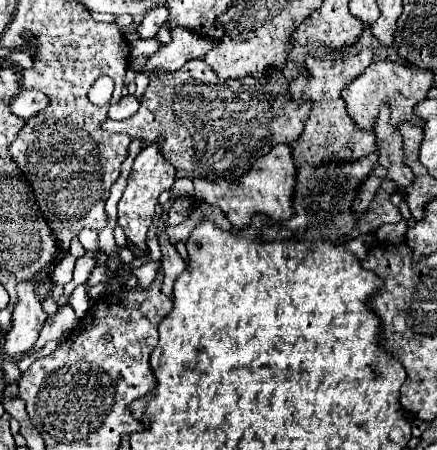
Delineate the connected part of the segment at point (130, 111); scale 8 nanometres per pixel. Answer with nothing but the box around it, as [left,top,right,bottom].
[108,94,140,120]

